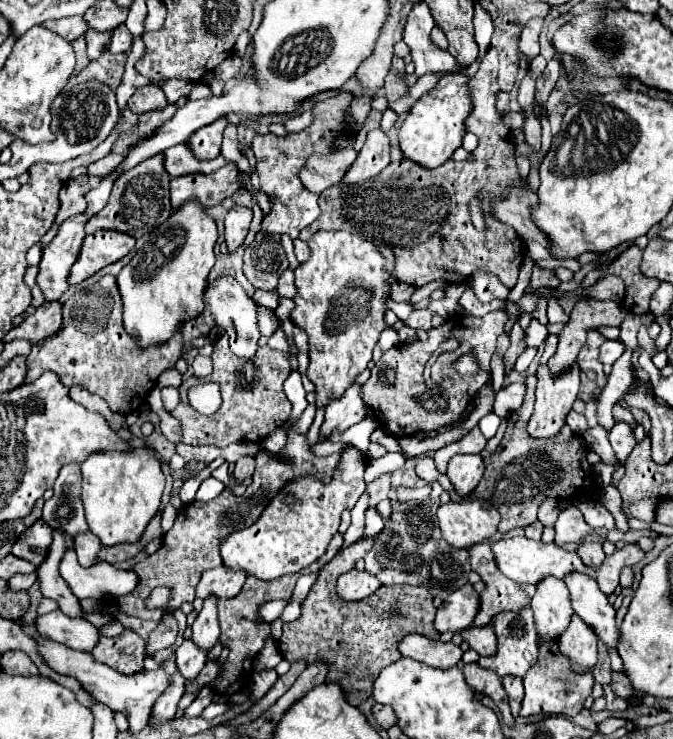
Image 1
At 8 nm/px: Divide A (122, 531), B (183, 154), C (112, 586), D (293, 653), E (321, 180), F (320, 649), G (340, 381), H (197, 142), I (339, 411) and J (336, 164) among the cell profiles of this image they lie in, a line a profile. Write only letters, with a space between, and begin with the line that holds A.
A
B
C
D F
E J
G
H
I

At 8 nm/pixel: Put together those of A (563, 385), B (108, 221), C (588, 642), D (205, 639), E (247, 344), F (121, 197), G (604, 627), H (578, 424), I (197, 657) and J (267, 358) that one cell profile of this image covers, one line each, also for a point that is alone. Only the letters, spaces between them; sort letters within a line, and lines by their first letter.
A
B F
C
D
E
G
H
I
J

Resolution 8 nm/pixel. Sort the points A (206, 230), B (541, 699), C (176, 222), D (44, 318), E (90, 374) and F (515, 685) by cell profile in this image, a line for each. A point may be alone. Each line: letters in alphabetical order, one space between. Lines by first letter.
A C
B
D
E
F

